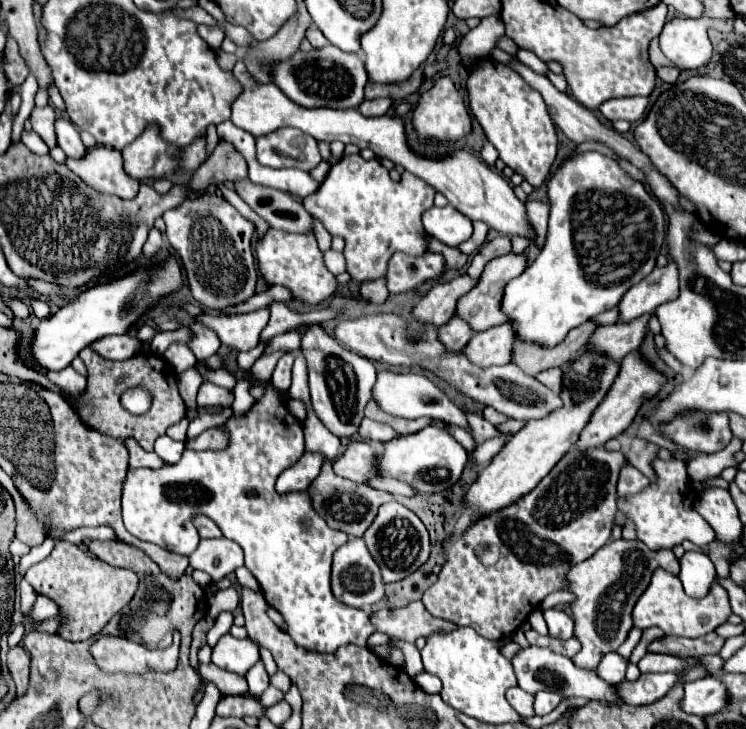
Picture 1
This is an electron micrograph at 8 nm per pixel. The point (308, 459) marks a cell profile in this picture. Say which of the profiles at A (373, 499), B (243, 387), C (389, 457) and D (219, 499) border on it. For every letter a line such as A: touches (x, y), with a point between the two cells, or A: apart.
A: touches (317, 476)
B: apart
C: apart
D: touches (282, 472)

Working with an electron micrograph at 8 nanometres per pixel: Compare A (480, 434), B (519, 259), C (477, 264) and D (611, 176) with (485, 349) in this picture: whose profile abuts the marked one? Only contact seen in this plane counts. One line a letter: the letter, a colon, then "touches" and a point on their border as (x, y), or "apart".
A: apart
B: touches (492, 327)
C: apart
D: touches (513, 328)

